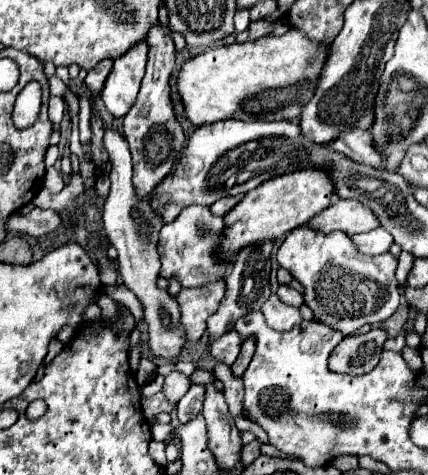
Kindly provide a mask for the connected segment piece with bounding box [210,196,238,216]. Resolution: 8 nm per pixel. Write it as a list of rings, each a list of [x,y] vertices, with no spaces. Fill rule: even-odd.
[[[232,196],[232,198],[222,198],[222,200],[214,202],[210,208],[212,208],[212,212],[216,212],[218,216],[224,216],[224,214],[226,214],[226,212],[230,212],[236,204],[238,204],[238,198],[236,198],[236,196]]]

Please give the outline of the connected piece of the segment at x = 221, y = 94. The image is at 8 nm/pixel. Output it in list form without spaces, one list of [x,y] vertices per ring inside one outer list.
[[[288,30],[284,36],[262,36],[252,42],[246,40],[244,44],[234,42],[230,46],[220,46],[204,54],[198,54],[188,62],[184,62],[176,80],[178,96],[186,110],[186,120],[192,126],[200,128],[202,124],[214,124],[228,118],[242,122],[298,118],[304,104],[312,98],[312,92],[316,88],[316,78],[320,74],[320,68],[324,66],[326,56],[328,48],[314,46],[302,32],[296,30]]]

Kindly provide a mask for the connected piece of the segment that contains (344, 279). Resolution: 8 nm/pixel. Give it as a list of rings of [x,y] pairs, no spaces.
[[[296,228],[280,246],[278,262],[304,286],[304,304],[312,310],[314,320],[342,332],[342,336],[350,336],[364,324],[382,322],[390,318],[390,310],[398,308],[398,282],[394,276],[398,260],[390,252],[374,258],[360,254],[344,232],[324,236]]]

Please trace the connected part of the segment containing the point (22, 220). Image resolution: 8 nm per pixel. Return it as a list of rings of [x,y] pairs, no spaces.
[[[34,208],[26,216],[10,216],[6,222],[6,232],[22,234],[22,236],[44,236],[60,226],[60,218],[54,210],[40,210]]]

